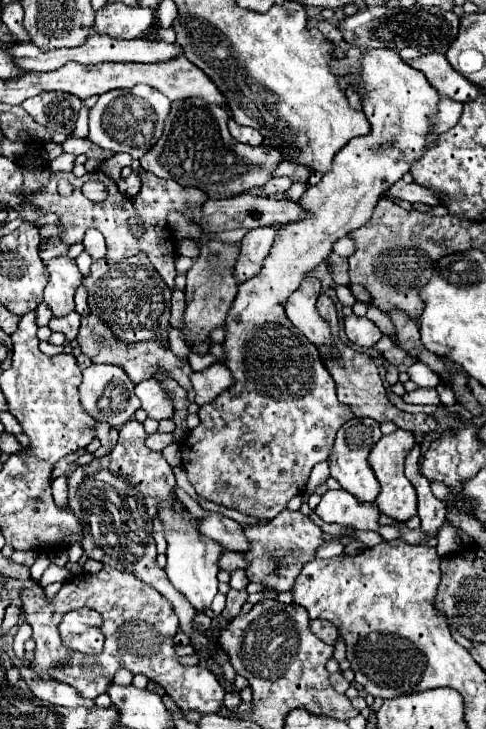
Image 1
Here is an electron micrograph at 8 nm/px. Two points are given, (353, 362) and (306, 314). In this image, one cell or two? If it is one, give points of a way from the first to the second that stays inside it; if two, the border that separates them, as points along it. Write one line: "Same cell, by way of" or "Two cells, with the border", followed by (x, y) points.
Two cells, with the border (321, 292), (316, 303), (316, 309), (320, 317), (328, 322), (332, 338), (331, 346), (339, 354), (339, 358), (333, 358), (332, 356), (323, 358)

